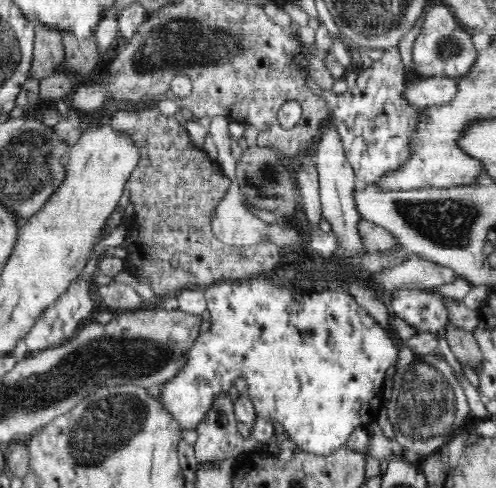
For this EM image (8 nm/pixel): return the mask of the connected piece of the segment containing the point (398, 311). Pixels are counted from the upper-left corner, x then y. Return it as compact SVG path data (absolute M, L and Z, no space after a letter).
M400 290L394 292L394 302L389 305L393 314L405 320L418 331L434 332L446 328L450 312L442 294L426 294L422 290Z

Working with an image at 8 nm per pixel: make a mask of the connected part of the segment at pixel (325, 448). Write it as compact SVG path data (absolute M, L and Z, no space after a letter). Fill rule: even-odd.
M255 276L248 282L243 279L219 282L202 290L210 310L211 327L196 337L182 370L163 384L157 398L183 429L195 429L211 410L214 396L228 390L238 376L246 378L248 398L254 402L257 414L267 421L280 422L300 451L330 454L346 444L355 428L366 427L377 420L384 376L396 363L399 350L384 328L348 293L338 291L336 294L336 290L325 288L320 288L320 294L284 290L268 282L268 277L260 280Z

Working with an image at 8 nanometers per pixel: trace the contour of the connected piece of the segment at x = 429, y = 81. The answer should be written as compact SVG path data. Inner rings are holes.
M425 77L407 84L404 99L414 104L418 109L432 107L433 105L446 105L457 94L458 78Z

